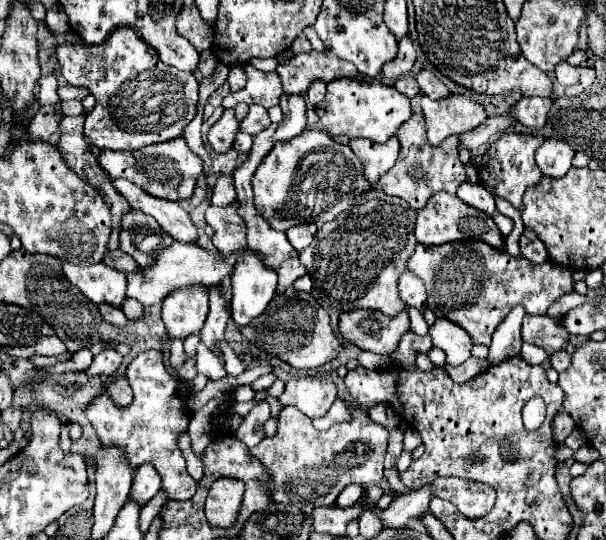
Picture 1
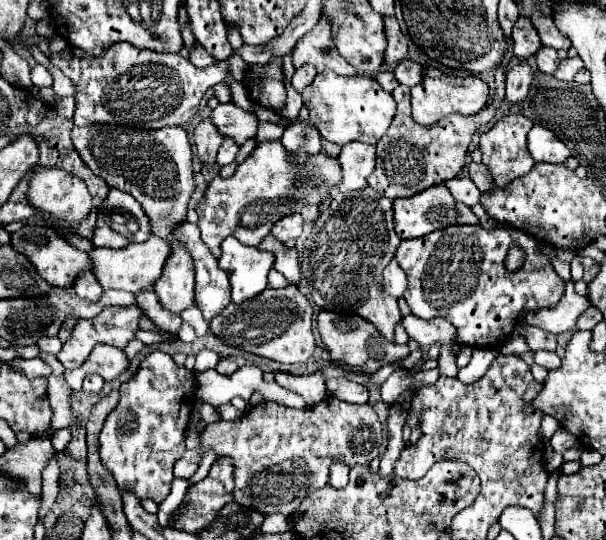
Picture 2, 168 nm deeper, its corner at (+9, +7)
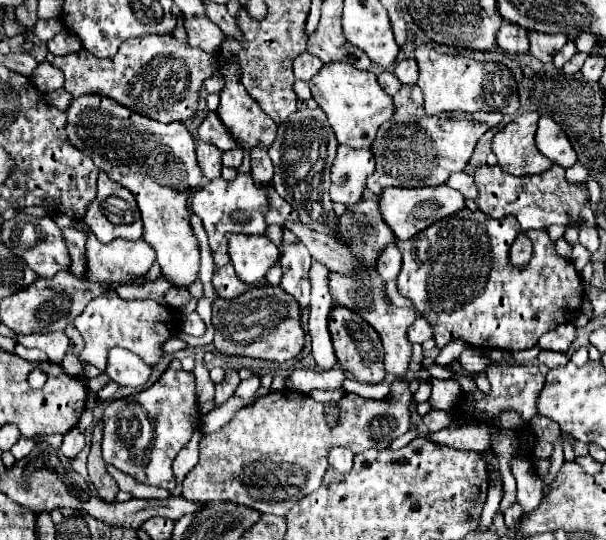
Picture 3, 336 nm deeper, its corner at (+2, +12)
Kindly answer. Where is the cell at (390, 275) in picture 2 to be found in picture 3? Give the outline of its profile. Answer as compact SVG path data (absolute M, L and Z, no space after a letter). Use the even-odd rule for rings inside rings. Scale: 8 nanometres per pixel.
M390 244L390 246L380 254L378 272L380 272L380 276L382 276L384 282L390 282L390 280L396 280L396 276L400 274L400 268L402 268L400 250L396 248L396 244Z

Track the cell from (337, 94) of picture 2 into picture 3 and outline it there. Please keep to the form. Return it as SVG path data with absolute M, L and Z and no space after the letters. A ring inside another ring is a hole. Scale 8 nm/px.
M344 62L324 64L322 70L310 82L312 98L328 116L328 122L338 138L338 144L346 144L352 148L370 148L378 128L394 116L394 100L388 96L374 72L362 72Z

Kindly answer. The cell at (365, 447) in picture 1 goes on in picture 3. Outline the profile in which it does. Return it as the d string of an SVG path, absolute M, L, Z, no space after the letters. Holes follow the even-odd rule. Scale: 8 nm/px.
M396 378L390 404L356 394L344 394L338 402L338 422L328 424L324 404L308 394L280 390L268 392L256 402L240 408L236 416L200 440L200 460L182 482L182 496L192 502L236 502L260 514L286 516L288 510L312 494L328 470L328 452L336 446L350 448L354 454L364 450L388 448L390 440L410 428L412 392L408 380Z

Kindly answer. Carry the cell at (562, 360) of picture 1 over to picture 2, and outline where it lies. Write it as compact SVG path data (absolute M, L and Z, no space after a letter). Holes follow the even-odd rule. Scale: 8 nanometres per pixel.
M535 351L535 353L533 353L533 359L535 359L535 363L537 363L537 365L545 367L547 371L557 369L557 367L561 365L559 355L557 355L557 353L551 353L551 351Z

